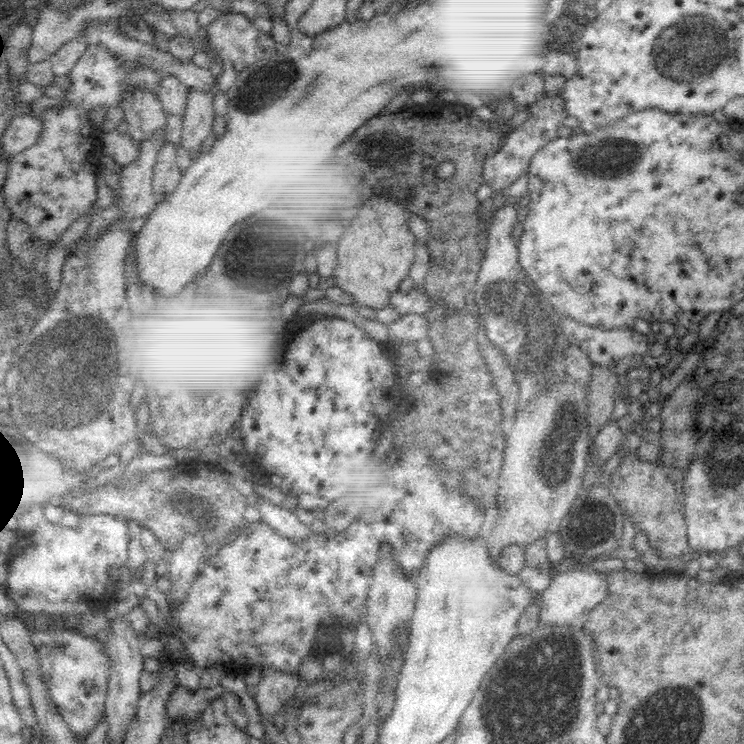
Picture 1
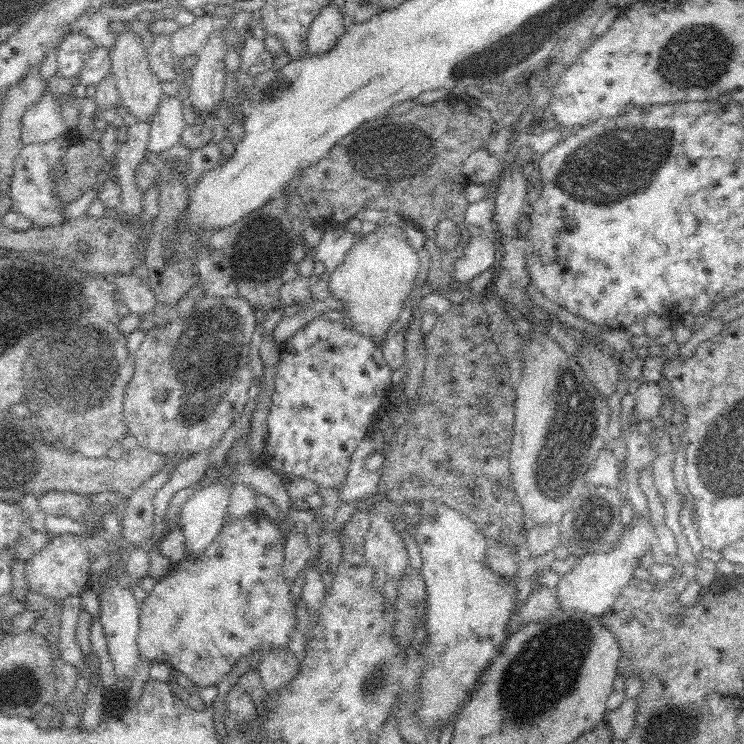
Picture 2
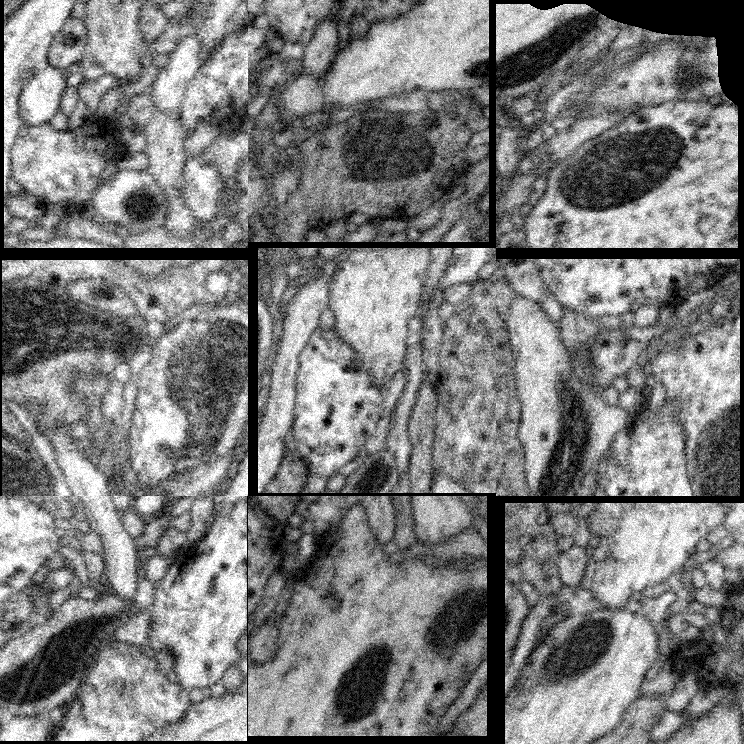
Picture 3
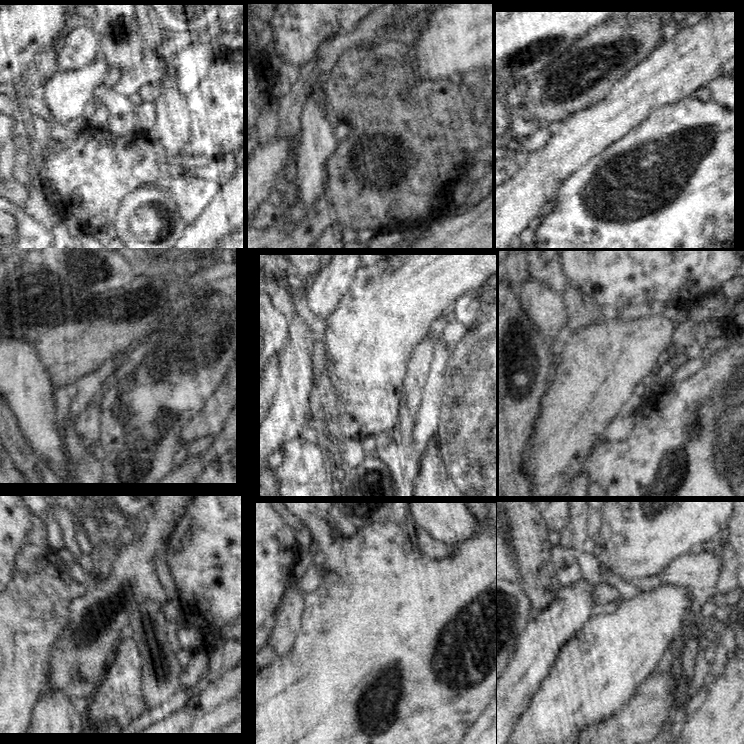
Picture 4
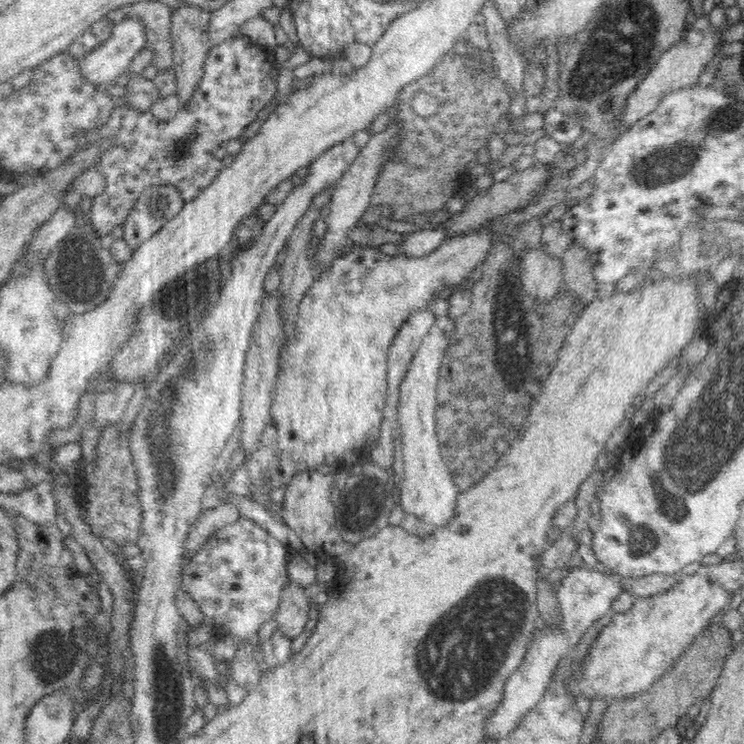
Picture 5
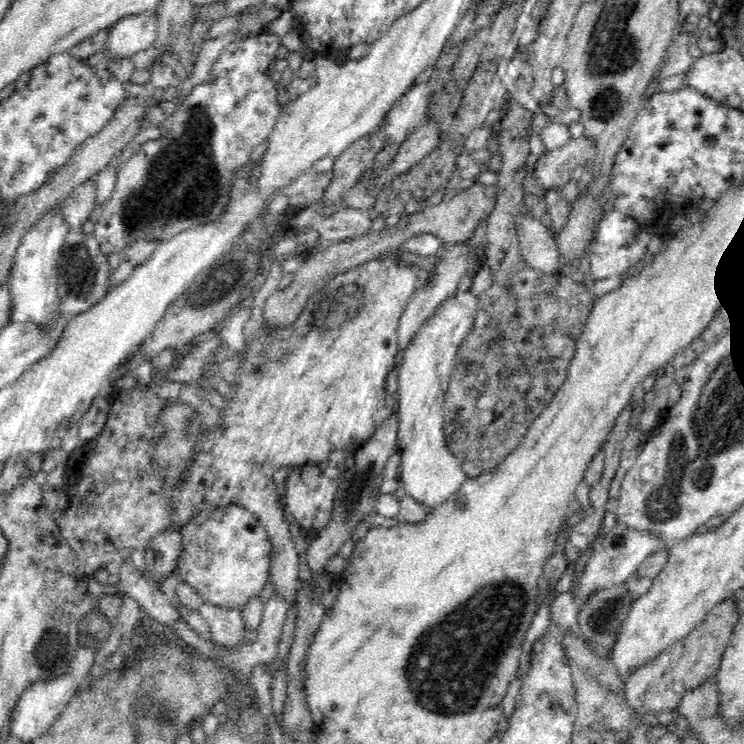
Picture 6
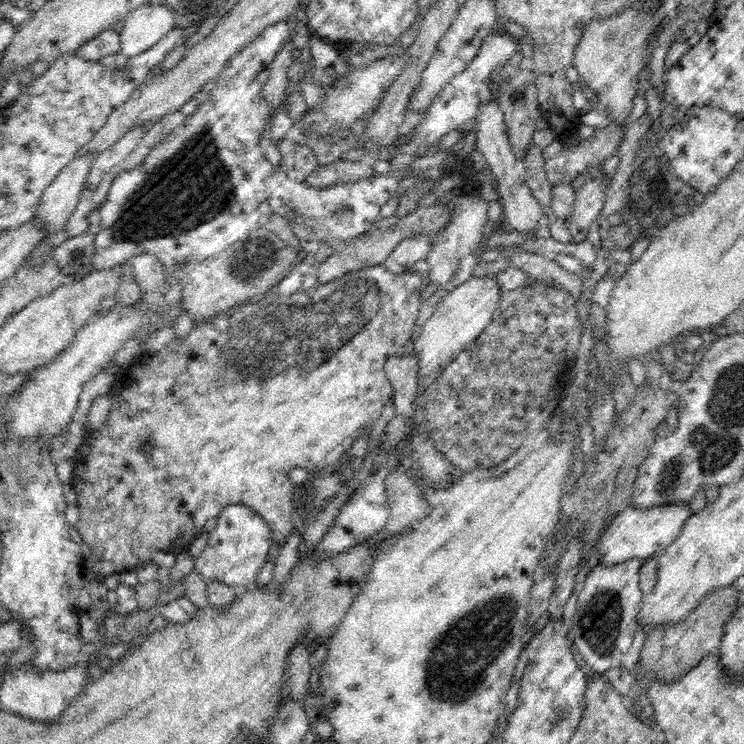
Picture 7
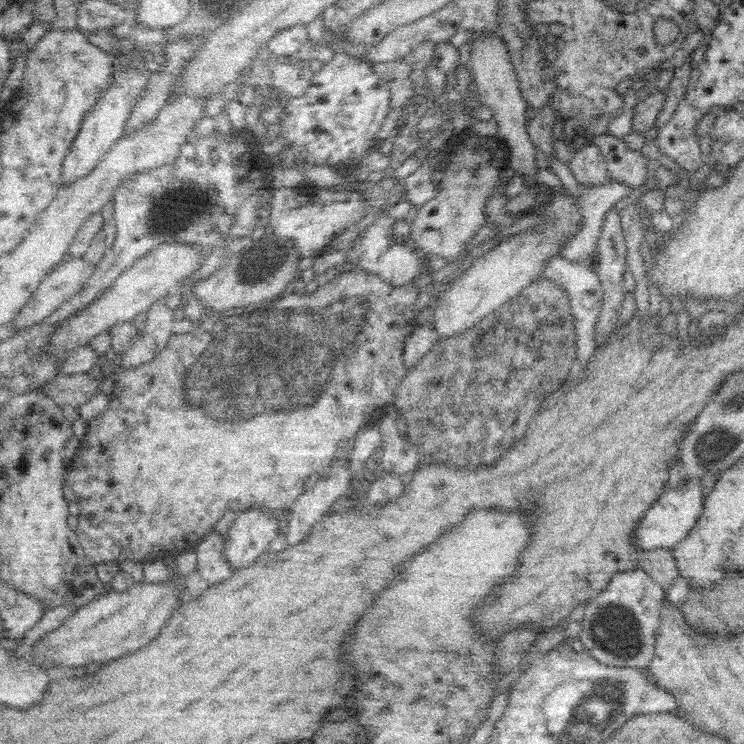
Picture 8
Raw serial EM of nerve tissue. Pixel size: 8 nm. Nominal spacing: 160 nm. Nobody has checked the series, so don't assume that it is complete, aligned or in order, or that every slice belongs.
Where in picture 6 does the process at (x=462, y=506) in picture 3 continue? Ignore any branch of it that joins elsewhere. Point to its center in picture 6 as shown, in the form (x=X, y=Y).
(x=431, y=475)

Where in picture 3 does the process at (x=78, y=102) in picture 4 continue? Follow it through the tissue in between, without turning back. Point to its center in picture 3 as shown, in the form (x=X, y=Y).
(x=40, y=101)

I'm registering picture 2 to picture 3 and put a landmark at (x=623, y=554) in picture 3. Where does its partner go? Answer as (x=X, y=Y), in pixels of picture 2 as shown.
(x=612, y=550)

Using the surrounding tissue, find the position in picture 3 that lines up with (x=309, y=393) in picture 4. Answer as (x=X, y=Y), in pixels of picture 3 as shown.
(x=304, y=391)

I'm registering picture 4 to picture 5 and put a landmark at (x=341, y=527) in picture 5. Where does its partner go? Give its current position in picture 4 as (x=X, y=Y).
(x=342, y=513)

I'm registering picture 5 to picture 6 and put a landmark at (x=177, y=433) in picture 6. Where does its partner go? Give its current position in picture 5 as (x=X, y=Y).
(x=182, y=450)

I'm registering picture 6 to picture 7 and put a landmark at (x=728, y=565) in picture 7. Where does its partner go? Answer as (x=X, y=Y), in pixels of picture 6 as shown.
(x=740, y=569)

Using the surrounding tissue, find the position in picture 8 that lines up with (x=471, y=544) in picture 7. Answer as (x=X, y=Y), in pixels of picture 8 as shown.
(x=469, y=553)

